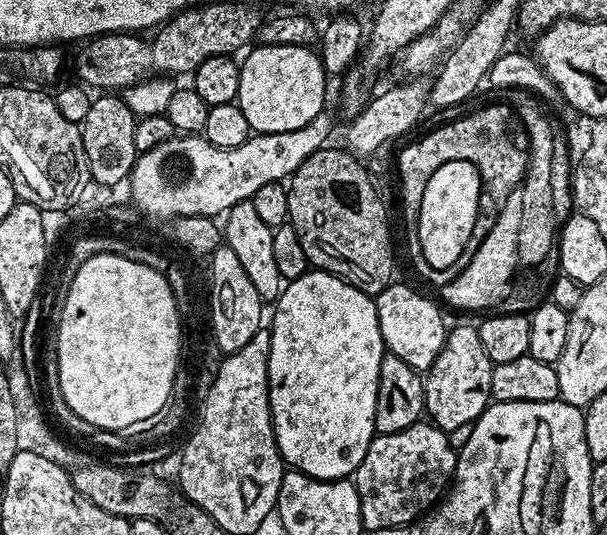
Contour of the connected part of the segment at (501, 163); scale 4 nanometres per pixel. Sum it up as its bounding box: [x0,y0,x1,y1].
[397,104,529,216]

